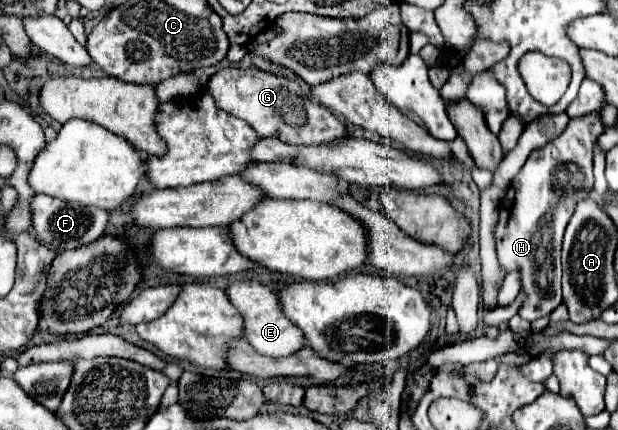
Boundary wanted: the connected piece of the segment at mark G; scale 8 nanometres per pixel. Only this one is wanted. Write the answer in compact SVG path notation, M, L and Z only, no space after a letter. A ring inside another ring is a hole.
M222 68L216 72L208 90L216 100L216 106L226 110L232 116L246 120L262 138L280 138L288 144L300 146L320 146L332 144L336 140L344 140L346 126L334 116L328 108L316 106L302 90L302 86L284 76L272 76L268 72L256 68Z

